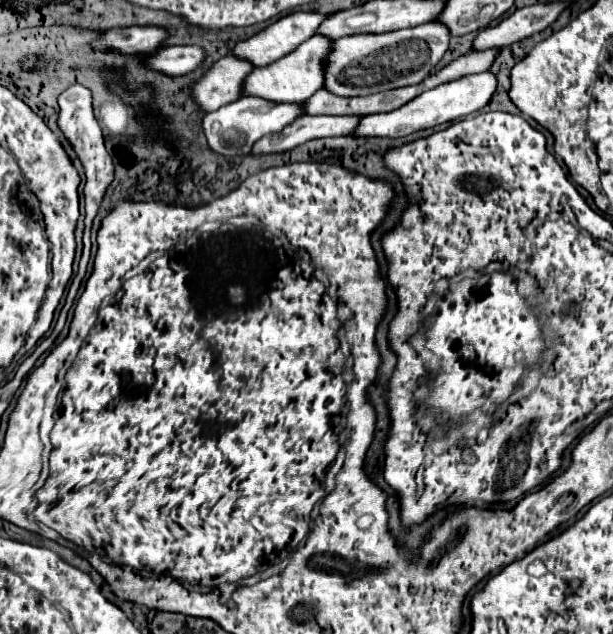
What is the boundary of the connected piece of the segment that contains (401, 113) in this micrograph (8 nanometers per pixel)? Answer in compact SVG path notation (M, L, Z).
M489 71L461 77L457 81L443 83L443 85L435 87L433 91L421 93L419 97L411 99L409 103L405 103L399 109L393 109L389 113L375 113L375 115L361 117L359 125L355 127L355 131L351 135L353 137L391 137L391 139L395 139L395 137L411 135L411 133L421 131L421 129L431 129L435 125L449 123L453 119L459 119L459 117L465 117L465 115L479 111L481 107L485 107L489 103L491 95L495 93L495 87L497 87L497 79Z

